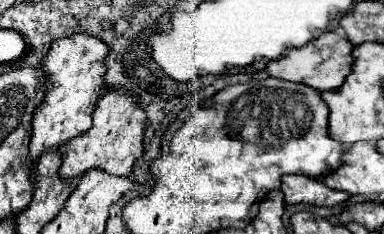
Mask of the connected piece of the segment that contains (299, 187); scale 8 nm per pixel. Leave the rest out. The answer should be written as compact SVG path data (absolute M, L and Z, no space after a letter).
M283 175L281 177L281 191L285 205L317 205L317 207L333 207L347 199L347 193L339 193L327 189L323 181L311 179L305 175Z

